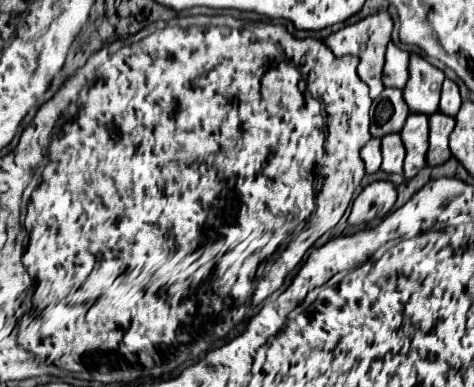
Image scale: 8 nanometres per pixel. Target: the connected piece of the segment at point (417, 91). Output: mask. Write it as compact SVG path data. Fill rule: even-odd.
M411 54L409 60L409 80L403 88L403 98L411 112L419 114L433 114L439 110L439 92L431 90L431 84L439 84L439 80L445 80L445 74L429 64L419 54ZM429 108L429 110L423 110Z

